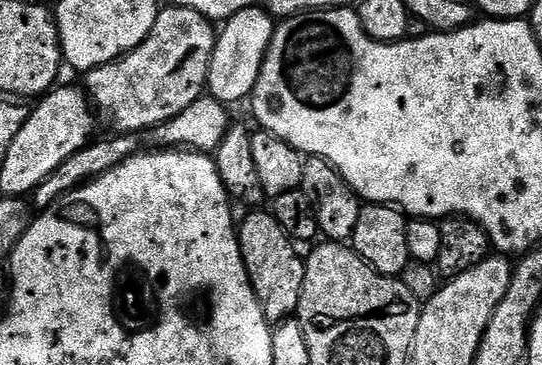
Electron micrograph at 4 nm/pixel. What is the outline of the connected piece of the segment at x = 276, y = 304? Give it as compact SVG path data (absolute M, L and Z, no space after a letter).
M249 211L244 214L246 217L240 218L236 226L237 242L239 251L243 259L243 267L247 267L247 279L259 299L259 307L263 307L263 315L271 323L288 321L294 316L299 307L299 299L303 291L303 275L305 274L305 257L297 254L298 246L279 227L279 219L275 219L269 211Z

